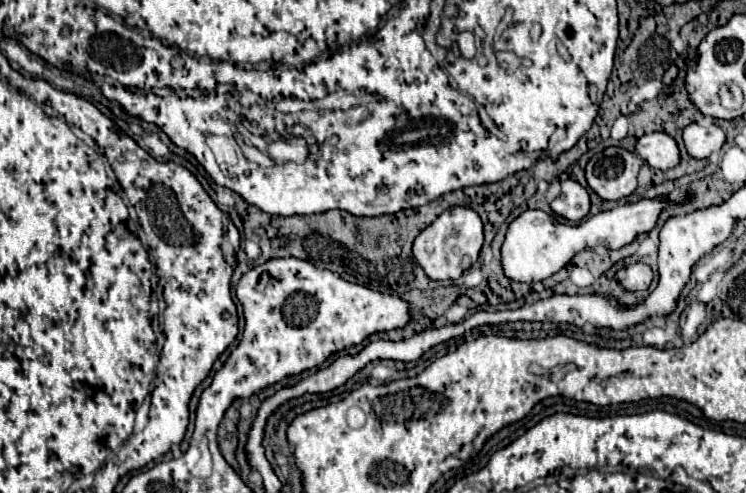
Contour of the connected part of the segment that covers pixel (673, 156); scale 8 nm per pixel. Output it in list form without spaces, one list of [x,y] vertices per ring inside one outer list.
[[[649,133],[637,139],[635,153],[653,169],[667,171],[679,163],[679,149],[667,133]]]

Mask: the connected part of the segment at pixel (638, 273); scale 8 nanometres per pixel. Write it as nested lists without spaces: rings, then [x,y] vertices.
[[[635,263],[635,265],[629,265],[625,269],[621,269],[617,273],[617,281],[633,291],[633,289],[647,289],[651,285],[651,279],[653,279],[653,271],[649,265],[645,263]]]

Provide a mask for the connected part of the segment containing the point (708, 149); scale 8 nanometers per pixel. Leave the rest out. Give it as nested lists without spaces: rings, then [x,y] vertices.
[[[691,123],[683,129],[683,143],[693,159],[707,159],[711,153],[717,153],[723,147],[725,133],[717,125],[701,127]]]

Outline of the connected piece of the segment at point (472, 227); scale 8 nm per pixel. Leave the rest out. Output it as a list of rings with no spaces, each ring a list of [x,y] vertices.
[[[451,207],[443,211],[427,229],[423,229],[413,241],[413,257],[423,267],[429,279],[445,281],[459,279],[477,259],[483,245],[483,223],[479,215],[469,207]]]

